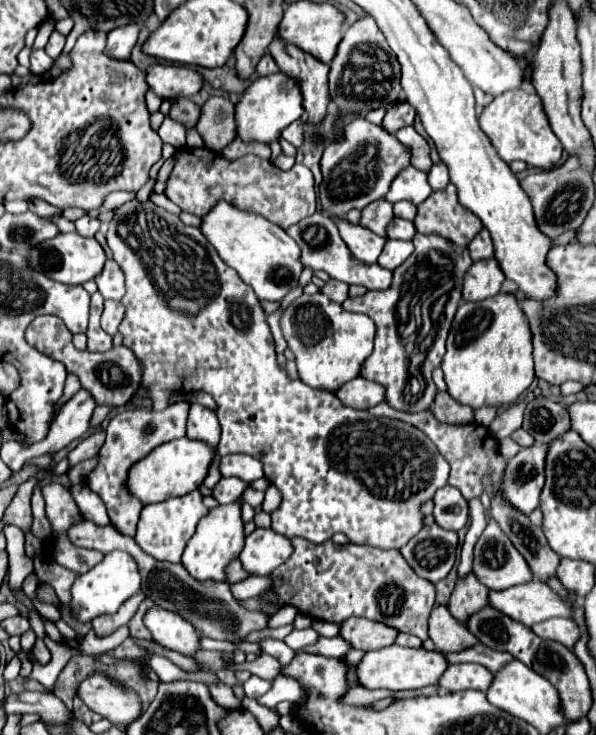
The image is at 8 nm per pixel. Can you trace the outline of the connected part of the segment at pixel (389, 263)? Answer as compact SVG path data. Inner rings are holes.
M387 239L383 253L379 255L379 265L393 271L397 269L409 255L413 253L413 243L411 241L397 241L397 239Z

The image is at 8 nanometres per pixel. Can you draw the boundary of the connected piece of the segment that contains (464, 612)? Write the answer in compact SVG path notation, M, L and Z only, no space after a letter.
M467 573L465 577L459 577L455 583L455 589L449 599L449 611L455 615L461 623L467 621L475 609L481 609L481 605L489 603L489 589L477 581L475 573Z

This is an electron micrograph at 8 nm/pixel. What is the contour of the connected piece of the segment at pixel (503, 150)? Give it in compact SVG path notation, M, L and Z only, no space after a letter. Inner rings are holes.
M511 89L501 93L493 99L493 103L483 109L483 113L479 115L479 125L491 139L499 157L507 163L519 159L539 169L553 169L561 159L561 141L551 131L543 103L535 93L525 93L523 89Z

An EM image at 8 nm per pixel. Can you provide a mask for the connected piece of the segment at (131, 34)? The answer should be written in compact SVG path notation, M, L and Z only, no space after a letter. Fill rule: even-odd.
M125 25L123 29L113 29L111 33L107 33L105 55L117 61L127 61L133 45L137 43L137 37L139 37L137 25Z

